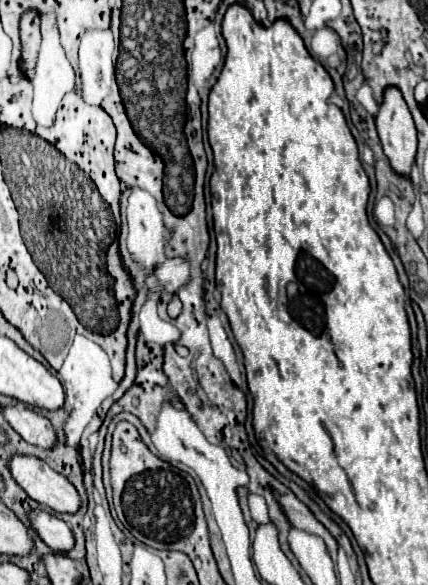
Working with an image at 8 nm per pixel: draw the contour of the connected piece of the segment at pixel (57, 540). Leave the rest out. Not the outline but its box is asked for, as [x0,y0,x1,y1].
[29,510,73,552]

